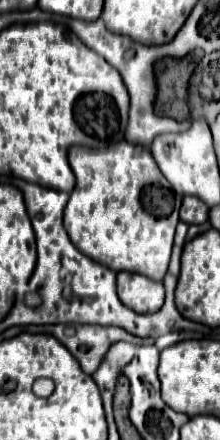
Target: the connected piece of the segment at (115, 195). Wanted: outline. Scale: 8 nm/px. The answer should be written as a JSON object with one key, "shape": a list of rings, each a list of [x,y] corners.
{"shape":[[[119,142],[119,144],[113,144],[109,148],[99,148],[99,150],[93,150],[93,148],[85,148],[85,146],[73,146],[69,150],[69,164],[71,164],[71,170],[77,178],[77,186],[75,190],[71,192],[71,198],[67,202],[67,208],[65,208],[65,230],[71,238],[71,242],[83,252],[87,254],[91,260],[111,268],[113,272],[137,272],[137,274],[145,274],[147,278],[153,278],[153,280],[163,280],[165,272],[167,272],[167,266],[169,266],[169,256],[171,256],[171,248],[173,248],[173,236],[175,236],[175,226],[179,222],[179,202],[177,202],[177,194],[173,192],[171,184],[165,180],[165,176],[161,174],[161,170],[157,168],[149,148],[145,146],[137,146],[137,144],[131,144],[131,142]]]}

